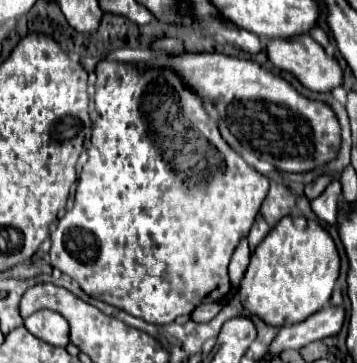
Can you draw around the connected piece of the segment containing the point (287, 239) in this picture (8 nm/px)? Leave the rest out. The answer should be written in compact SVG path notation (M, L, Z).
M288 214L266 234L266 238L254 250L250 266L240 284L240 300L250 314L260 316L270 326L296 324L316 314L330 302L338 274L340 274L340 256L332 236L320 226L318 220L306 220L304 216Z

